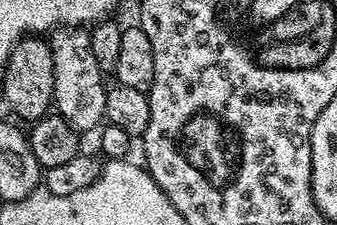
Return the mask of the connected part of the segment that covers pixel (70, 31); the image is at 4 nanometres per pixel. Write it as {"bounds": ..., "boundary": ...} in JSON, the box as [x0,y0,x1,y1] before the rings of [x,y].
{"bounds":[50,28,108,132],"boundary":[[[57,28],[50,34],[54,60],[54,110],[77,132],[95,131],[105,121],[104,109],[108,95],[104,74],[92,51],[92,38],[88,33],[84,28]]]}

